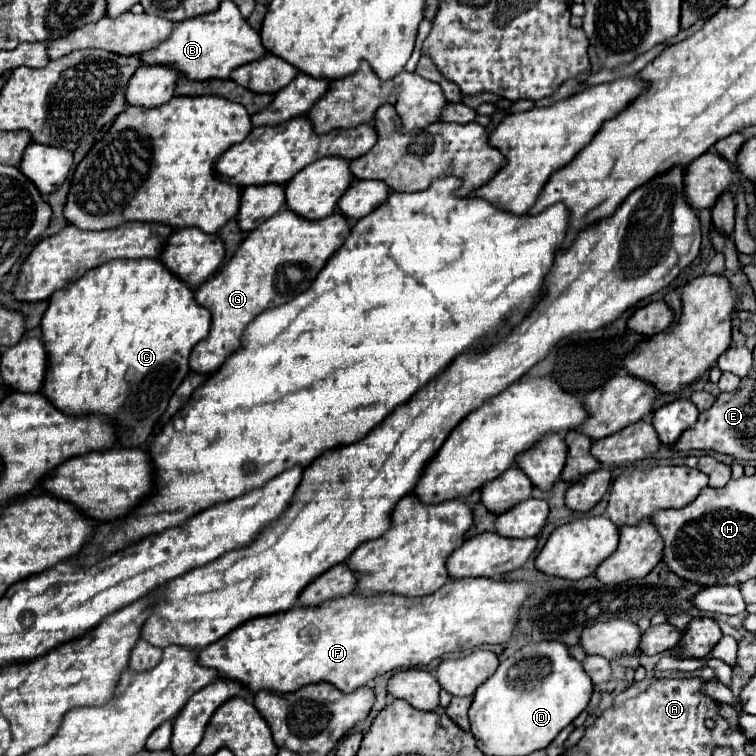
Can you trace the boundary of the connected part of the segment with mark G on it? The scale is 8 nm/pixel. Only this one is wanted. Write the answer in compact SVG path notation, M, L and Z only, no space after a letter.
M281 209L261 227L251 231L231 261L195 291L195 301L211 313L213 321L209 335L191 351L191 371L205 375L215 373L239 347L245 327L265 309L279 307L303 293L313 283L325 261L343 245L349 231L351 225L339 211L321 221L305 221L291 209Z

